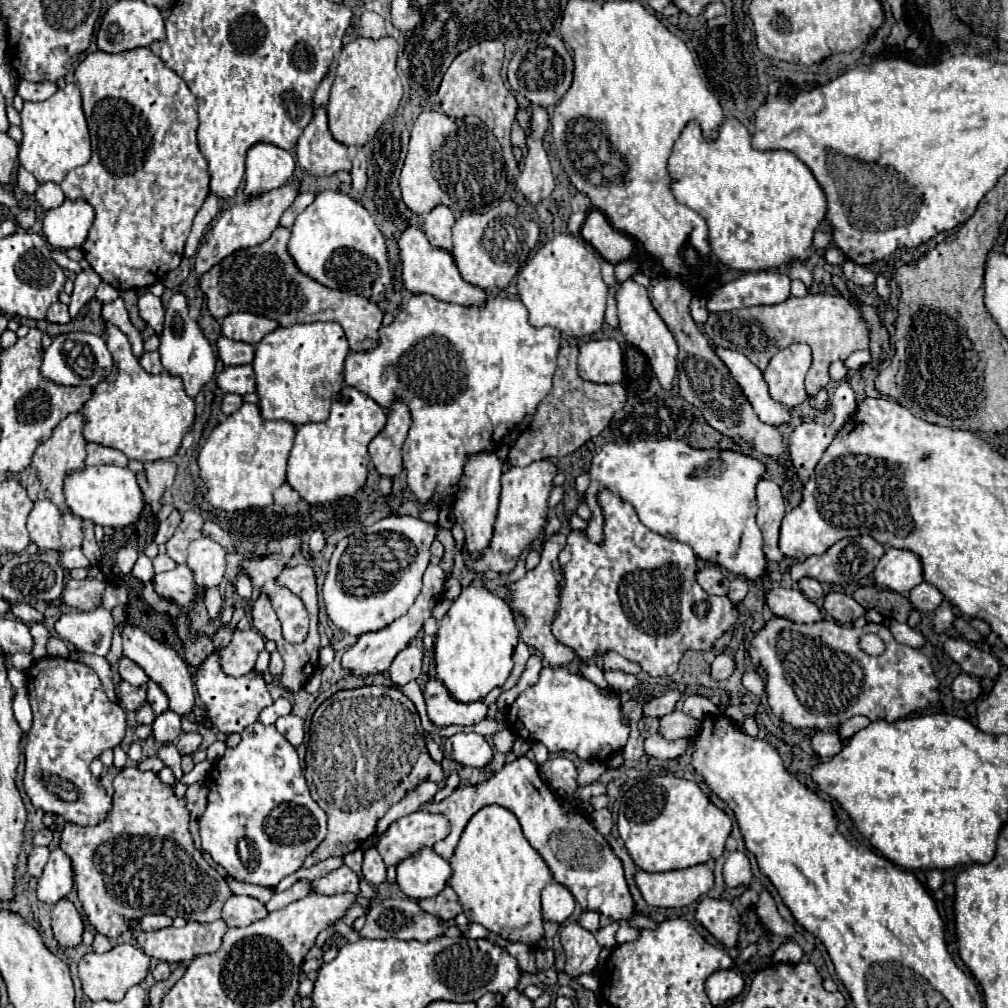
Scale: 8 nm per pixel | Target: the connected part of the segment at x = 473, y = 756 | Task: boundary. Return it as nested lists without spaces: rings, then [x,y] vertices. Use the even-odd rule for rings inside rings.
[[[458,732],[446,742],[446,750],[450,756],[464,764],[464,766],[474,766],[474,768],[484,768],[492,762],[494,750],[488,744],[488,740],[476,732]]]

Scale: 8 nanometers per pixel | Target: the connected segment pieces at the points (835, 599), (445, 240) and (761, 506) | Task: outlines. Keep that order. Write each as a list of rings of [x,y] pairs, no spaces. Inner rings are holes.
[[[830,592],[824,596],[824,610],[830,614],[830,618],[834,618],[840,624],[852,622],[852,618],[868,618],[872,622],[882,622],[882,614],[876,610],[866,610],[864,606],[860,606],[854,598],[840,594],[840,592]]]
[[[436,206],[426,214],[424,220],[424,234],[430,240],[432,246],[442,250],[452,250],[452,226],[454,226],[454,214],[448,206]]]
[[[762,480],[756,486],[758,494],[758,516],[756,522],[764,534],[764,554],[768,560],[780,562],[786,556],[778,548],[778,536],[780,536],[780,522],[786,514],[784,510],[784,498],[780,492],[780,486],[770,480]]]

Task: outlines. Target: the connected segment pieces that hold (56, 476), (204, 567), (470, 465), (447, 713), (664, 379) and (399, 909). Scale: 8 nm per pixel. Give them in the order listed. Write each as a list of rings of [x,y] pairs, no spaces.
[[[76,410],[72,414],[68,414],[54,430],[54,434],[42,442],[38,446],[38,450],[34,452],[32,464],[30,464],[30,474],[28,474],[28,494],[32,500],[50,500],[56,506],[60,506],[60,510],[68,510],[66,500],[64,500],[64,490],[62,490],[62,482],[66,478],[66,474],[70,474],[70,470],[78,470],[84,464],[86,458],[86,440],[82,436],[82,428],[84,428],[84,414],[82,410]]]
[[[198,538],[192,540],[188,546],[188,566],[194,572],[196,582],[208,590],[210,586],[216,586],[224,578],[224,568],[226,568],[226,550],[210,540],[210,538]]]
[[[474,454],[468,458],[464,466],[464,476],[460,482],[460,494],[452,504],[456,520],[460,522],[466,534],[466,550],[470,558],[480,558],[482,552],[488,548],[494,532],[496,510],[498,510],[498,496],[500,496],[500,476],[502,476],[502,462],[496,454]]]
[[[428,680],[424,700],[428,706],[428,718],[438,726],[474,726],[484,720],[488,712],[488,706],[482,700],[468,704],[452,700],[448,688],[440,680]]]
[[[632,278],[624,280],[618,286],[616,292],[616,302],[618,302],[618,316],[620,316],[620,330],[624,334],[624,338],[634,344],[638,350],[642,350],[650,364],[654,374],[658,376],[660,384],[664,388],[672,386],[672,380],[676,378],[676,356],[678,356],[678,346],[676,340],[672,336],[672,332],[666,328],[664,320],[658,316],[658,312],[654,310],[650,298],[648,298],[648,290],[644,286],[640,286],[638,282],[634,282]]]
[[[386,898],[382,902],[376,902],[366,916],[366,924],[360,930],[362,938],[374,938],[374,940],[384,940],[384,938],[402,938],[402,940],[420,940],[420,942],[430,942],[438,936],[442,936],[448,930],[448,922],[444,922],[438,916],[432,916],[424,912],[416,900],[412,898]]]

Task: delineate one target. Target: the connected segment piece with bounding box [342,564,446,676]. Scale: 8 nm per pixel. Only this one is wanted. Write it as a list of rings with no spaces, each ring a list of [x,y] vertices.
[[[430,564],[426,574],[424,574],[424,586],[420,596],[416,598],[414,606],[408,610],[408,614],[404,614],[402,618],[394,620],[390,626],[378,630],[378,632],[368,632],[364,636],[358,638],[358,642],[348,648],[342,656],[342,666],[346,666],[352,674],[356,676],[364,676],[364,674],[380,674],[384,670],[390,668],[390,662],[396,658],[396,654],[400,650],[404,650],[408,646],[408,642],[422,630],[424,622],[430,618],[432,608],[438,604],[438,600],[442,600],[444,596],[444,582],[446,582],[446,574],[438,564]]]

